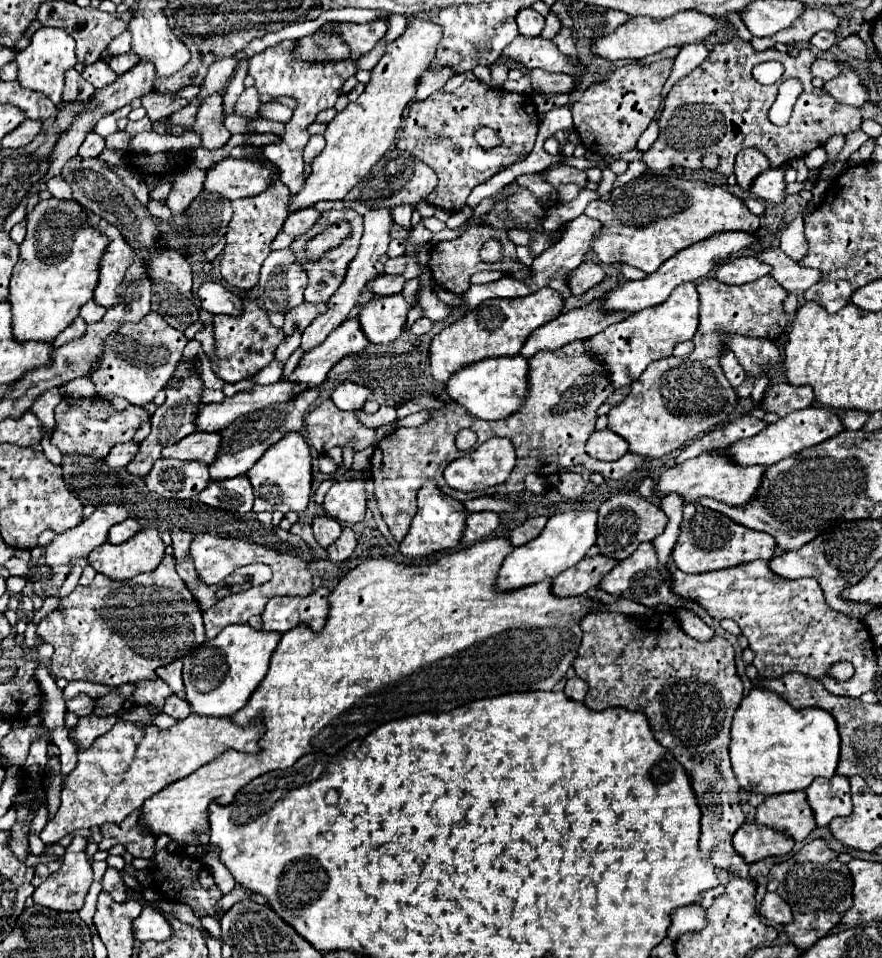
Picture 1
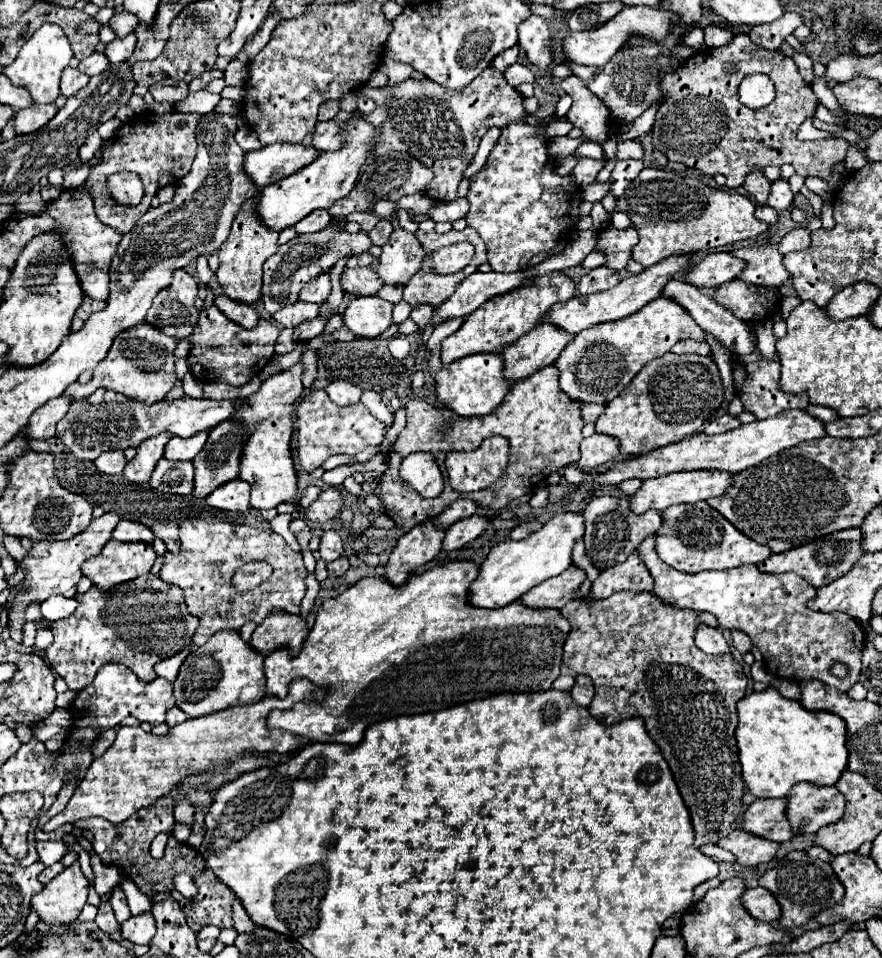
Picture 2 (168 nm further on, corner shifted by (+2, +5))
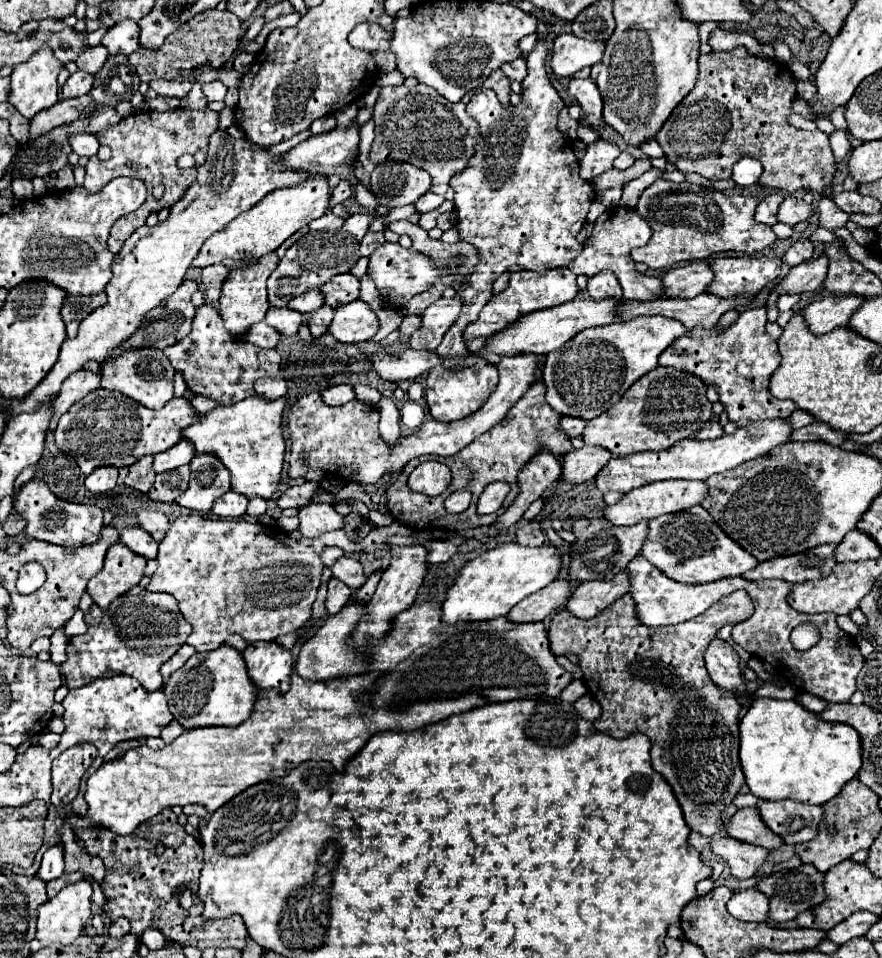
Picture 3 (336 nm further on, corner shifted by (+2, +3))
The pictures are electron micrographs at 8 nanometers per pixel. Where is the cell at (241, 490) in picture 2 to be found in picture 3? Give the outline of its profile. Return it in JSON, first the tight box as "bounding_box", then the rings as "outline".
{"bounding_box":[212,491,248,517],"outline":[[[228,491],[224,497],[220,497],[220,501],[216,501],[212,513],[218,517],[242,517],[246,513],[246,505],[248,497]]]}

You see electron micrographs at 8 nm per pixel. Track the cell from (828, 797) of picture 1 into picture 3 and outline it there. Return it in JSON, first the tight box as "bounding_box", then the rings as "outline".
{"bounding_box":[756,799,824,845],"outline":[[[760,799],[756,805],[762,821],[784,839],[784,843],[798,845],[816,835],[818,821],[824,815],[820,805],[808,805],[792,799],[768,801]]]}

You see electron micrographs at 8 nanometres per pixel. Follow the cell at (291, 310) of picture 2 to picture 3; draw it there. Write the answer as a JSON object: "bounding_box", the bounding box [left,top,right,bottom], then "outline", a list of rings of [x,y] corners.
{"bounding_box":[266,307,302,335],"outline":[[[270,307],[266,313],[266,323],[272,325],[282,335],[296,335],[298,327],[302,323],[302,313],[292,313],[292,309],[288,309],[288,307],[284,307],[284,309]]]}

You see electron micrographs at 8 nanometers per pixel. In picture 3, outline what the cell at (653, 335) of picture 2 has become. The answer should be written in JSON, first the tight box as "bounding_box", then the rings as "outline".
{"bounding_box":[542,317,686,421],"outline":[[[636,317],[626,323],[610,323],[602,327],[584,329],[584,333],[572,337],[568,345],[562,345],[560,349],[546,355],[542,375],[542,381],[546,385],[546,403],[560,415],[580,417],[586,421],[606,413],[614,403],[620,401],[620,397],[630,389],[632,383],[636,383],[642,375],[646,375],[656,367],[658,355],[684,333],[686,333],[684,325],[678,325],[678,321],[666,317]]]}

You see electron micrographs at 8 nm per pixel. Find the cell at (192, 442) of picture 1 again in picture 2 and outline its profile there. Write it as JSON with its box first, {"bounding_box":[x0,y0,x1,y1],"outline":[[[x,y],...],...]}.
{"bounding_box":[164,433,208,461],"outline":[[[196,433],[192,437],[188,437],[188,439],[172,437],[168,441],[166,449],[164,449],[164,457],[166,459],[176,459],[176,461],[184,461],[184,459],[190,461],[202,451],[206,439],[208,439],[208,433]]]}

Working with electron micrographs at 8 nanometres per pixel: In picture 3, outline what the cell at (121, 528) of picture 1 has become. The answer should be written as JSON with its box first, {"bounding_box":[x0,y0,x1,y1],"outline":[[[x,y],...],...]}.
{"bounding_box":[120,527,158,559],"outline":[[[126,527],[120,535],[120,543],[124,543],[130,551],[146,559],[154,559],[158,553],[158,543],[152,539],[150,533],[146,533],[140,527]]]}

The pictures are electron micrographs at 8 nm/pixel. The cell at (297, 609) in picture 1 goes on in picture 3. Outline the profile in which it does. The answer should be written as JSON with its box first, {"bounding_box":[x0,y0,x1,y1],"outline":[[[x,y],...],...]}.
{"bounding_box":[242,641,294,693],"outline":[[[260,641],[256,645],[248,645],[242,655],[248,675],[258,689],[278,689],[280,693],[290,689],[290,673],[294,665],[292,651],[272,641]]]}

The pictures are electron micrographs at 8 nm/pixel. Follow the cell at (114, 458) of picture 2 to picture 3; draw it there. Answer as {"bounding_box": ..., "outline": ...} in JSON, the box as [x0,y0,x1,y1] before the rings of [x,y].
{"bounding_box":[84,469,118,495],"outline":[[[96,469],[92,475],[86,477],[84,485],[92,495],[102,495],[110,493],[116,487],[118,479],[118,469]]]}

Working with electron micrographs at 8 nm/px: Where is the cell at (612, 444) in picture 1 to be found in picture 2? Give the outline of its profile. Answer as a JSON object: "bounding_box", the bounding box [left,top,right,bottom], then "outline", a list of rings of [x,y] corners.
{"bounding_box":[578,433,620,469],"outline":[[[594,433],[590,437],[586,437],[580,445],[582,457],[578,461],[578,465],[582,469],[594,469],[598,465],[604,465],[608,461],[612,461],[620,451],[618,451],[618,439],[616,437],[608,437],[604,433]]]}

